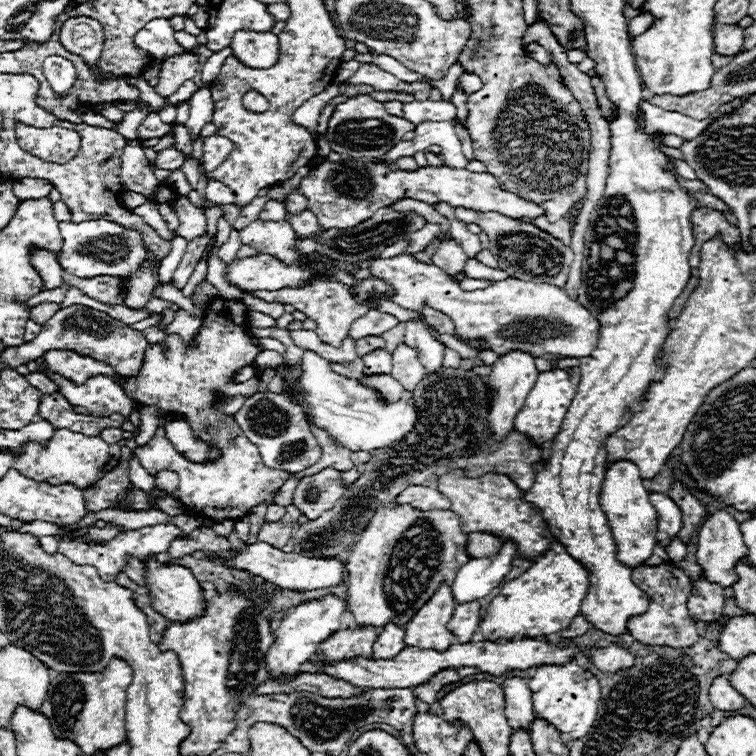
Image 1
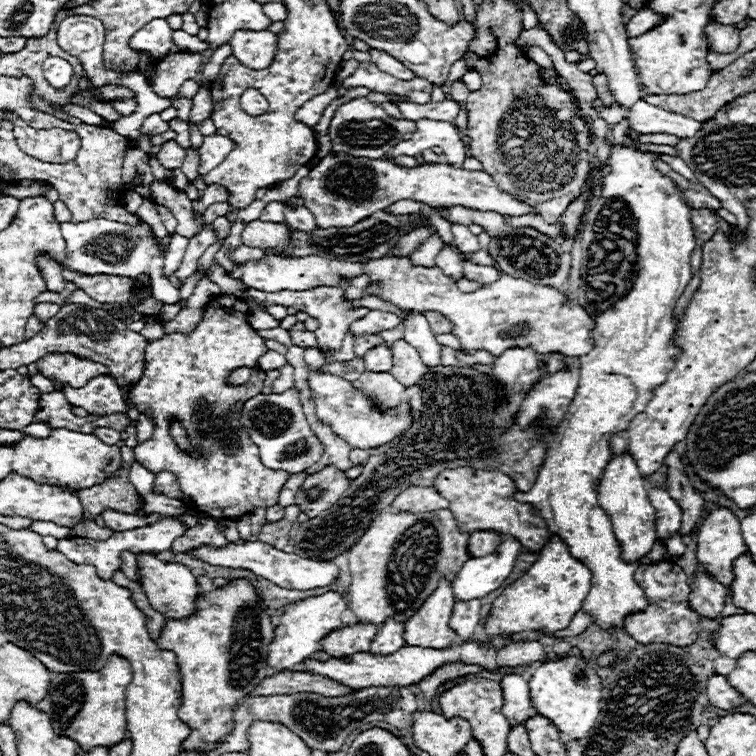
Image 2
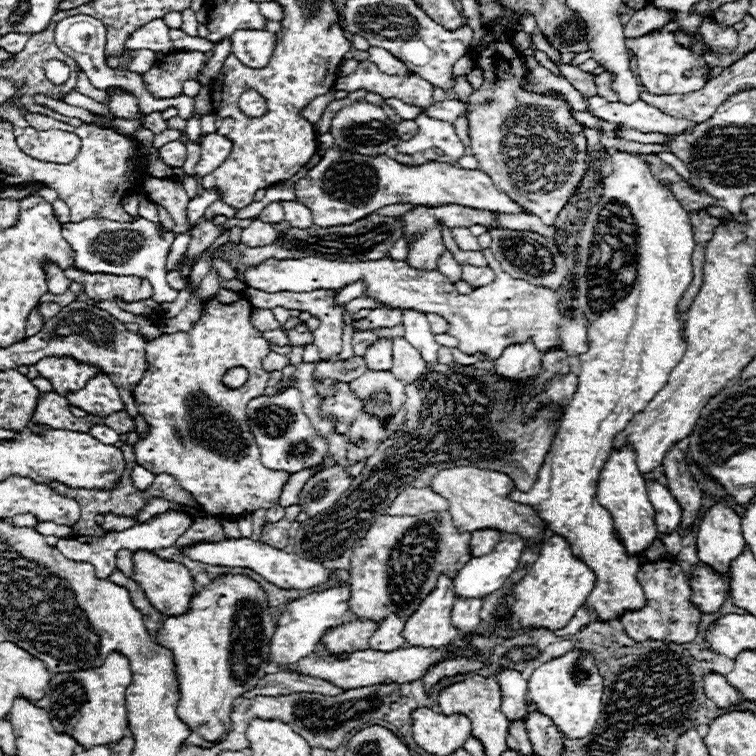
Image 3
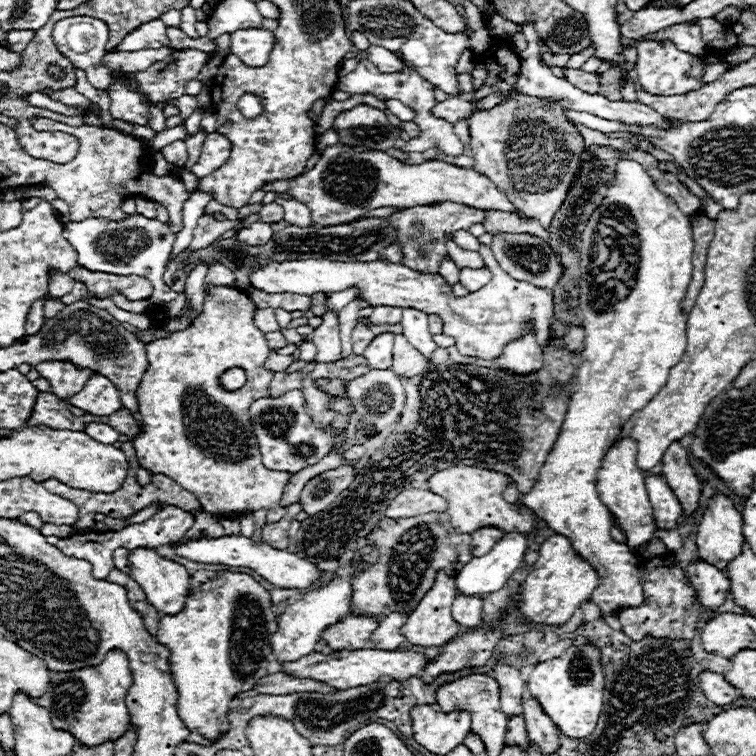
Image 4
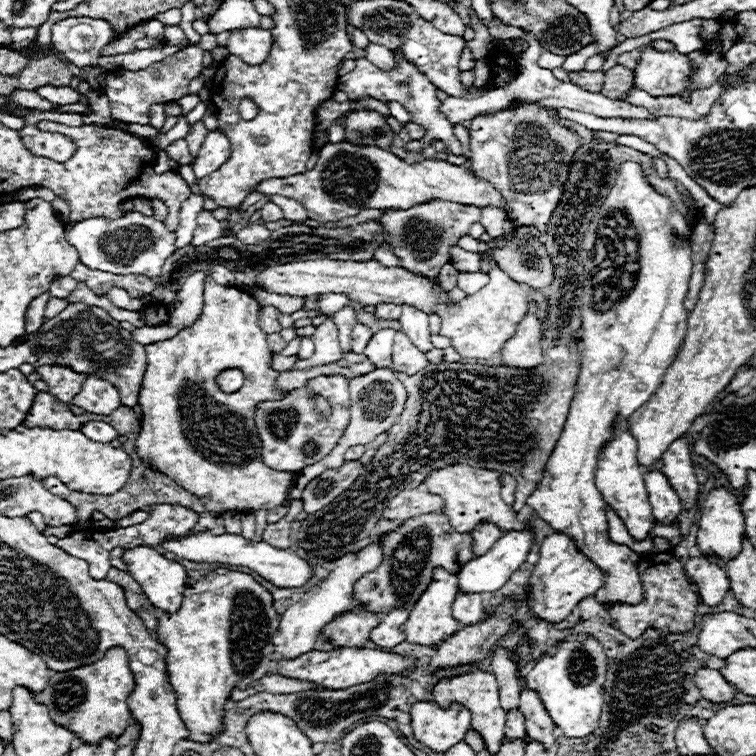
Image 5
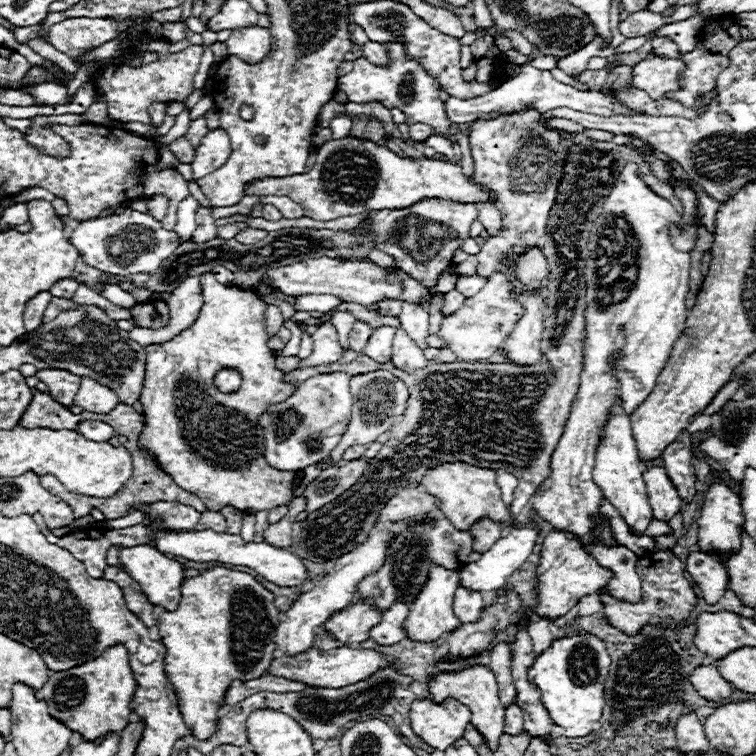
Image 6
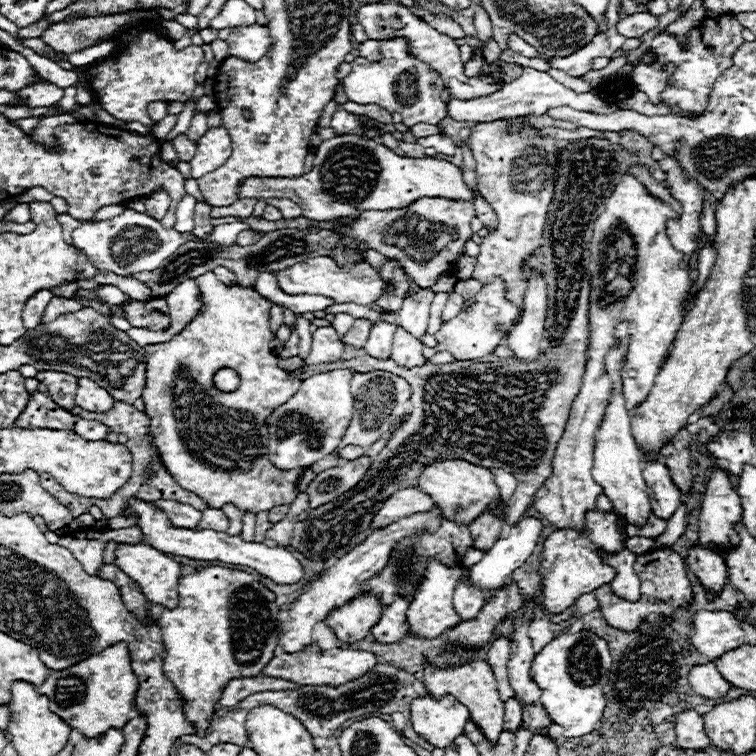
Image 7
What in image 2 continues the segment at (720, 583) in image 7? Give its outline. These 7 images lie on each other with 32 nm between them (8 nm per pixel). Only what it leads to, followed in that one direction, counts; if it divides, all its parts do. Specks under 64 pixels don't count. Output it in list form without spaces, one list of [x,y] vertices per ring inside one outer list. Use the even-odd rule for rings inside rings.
[[[704,570],[690,580],[690,586],[690,610],[696,610],[700,618],[718,618],[728,596],[728,588],[714,582]]]

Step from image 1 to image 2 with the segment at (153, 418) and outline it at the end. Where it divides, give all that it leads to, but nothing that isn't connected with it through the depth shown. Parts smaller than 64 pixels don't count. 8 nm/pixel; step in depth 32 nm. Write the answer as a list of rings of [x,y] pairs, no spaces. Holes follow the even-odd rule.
[[[140,414],[140,418],[138,418],[138,424],[136,424],[136,440],[138,442],[146,442],[150,436],[152,436],[152,432],[154,432],[155,424],[146,416],[146,414]]]

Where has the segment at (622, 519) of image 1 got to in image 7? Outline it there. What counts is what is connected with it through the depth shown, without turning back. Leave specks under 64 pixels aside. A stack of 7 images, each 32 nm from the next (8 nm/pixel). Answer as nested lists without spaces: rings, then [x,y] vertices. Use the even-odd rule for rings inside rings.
[[[620,322],[616,326],[616,336],[622,340],[620,346],[612,348],[606,356],[606,370],[614,382],[614,392],[612,392],[612,402],[606,408],[606,418],[598,430],[598,442],[594,448],[594,482],[598,482],[598,486],[602,486],[604,494],[610,498],[612,506],[618,510],[620,516],[626,518],[628,524],[634,524],[638,528],[646,526],[648,516],[652,512],[650,508],[650,500],[646,494],[646,482],[642,476],[642,468],[644,468],[644,460],[642,454],[636,446],[636,440],[632,438],[632,430],[630,430],[630,414],[624,408],[624,398],[622,398],[622,382],[620,382],[620,368],[626,356],[626,346],[628,346],[628,326],[626,322]]]

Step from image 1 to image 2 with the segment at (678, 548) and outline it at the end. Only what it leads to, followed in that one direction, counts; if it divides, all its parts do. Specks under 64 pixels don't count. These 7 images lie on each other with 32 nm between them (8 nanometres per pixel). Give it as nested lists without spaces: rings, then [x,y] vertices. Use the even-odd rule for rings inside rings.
[[[678,534],[674,538],[666,540],[666,552],[668,552],[668,558],[672,562],[676,562],[684,554],[684,550],[686,550],[686,546],[684,546],[684,542],[682,542],[682,538]]]

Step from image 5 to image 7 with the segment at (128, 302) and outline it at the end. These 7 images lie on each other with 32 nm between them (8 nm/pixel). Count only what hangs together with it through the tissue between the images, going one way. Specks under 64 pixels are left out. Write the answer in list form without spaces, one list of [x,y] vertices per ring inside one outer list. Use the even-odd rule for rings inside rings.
[[[106,284],[106,286],[100,286],[98,290],[96,290],[96,294],[102,298],[102,300],[106,300],[108,304],[128,304],[132,298],[128,296],[128,294],[124,294],[120,288],[116,288],[116,286],[110,286],[110,284]]]

